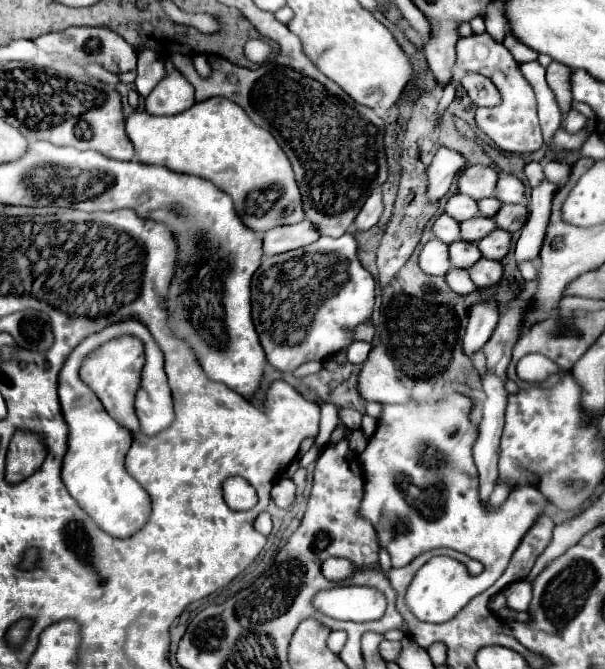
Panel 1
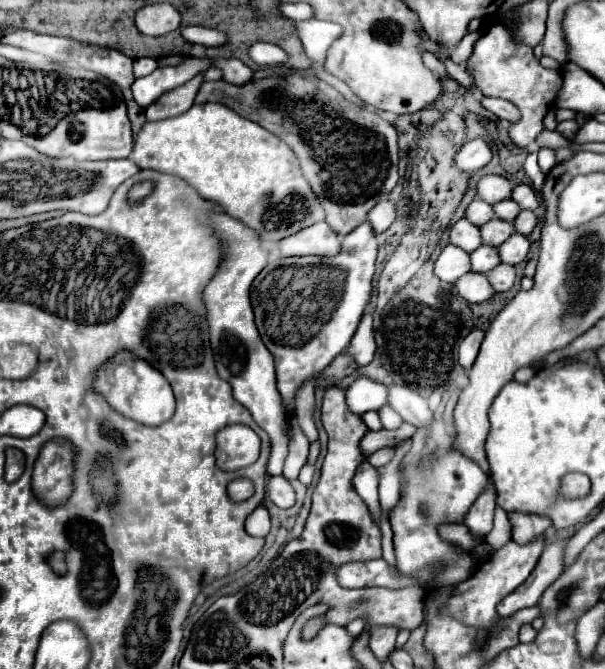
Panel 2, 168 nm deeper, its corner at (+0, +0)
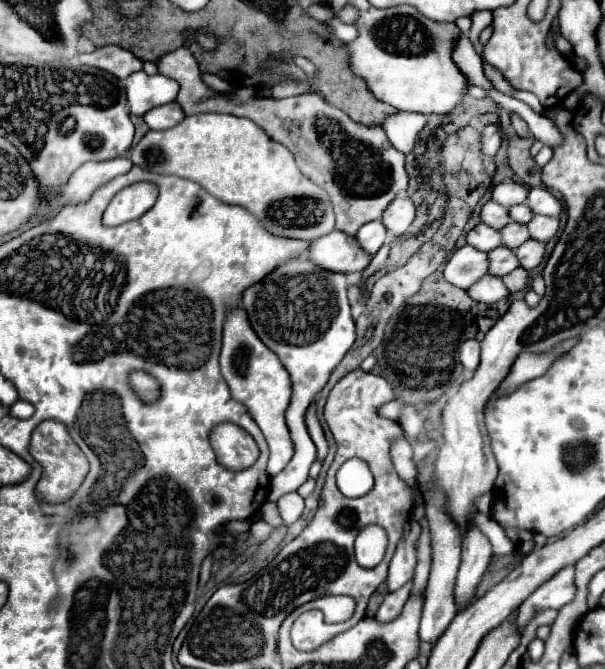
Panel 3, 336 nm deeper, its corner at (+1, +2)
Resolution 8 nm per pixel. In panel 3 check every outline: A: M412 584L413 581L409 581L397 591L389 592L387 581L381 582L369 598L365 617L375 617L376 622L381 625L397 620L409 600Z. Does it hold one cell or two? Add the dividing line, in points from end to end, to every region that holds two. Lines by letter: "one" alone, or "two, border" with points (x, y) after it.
A: two, border (389, 592), (383, 598), (374, 614), (375, 616)

